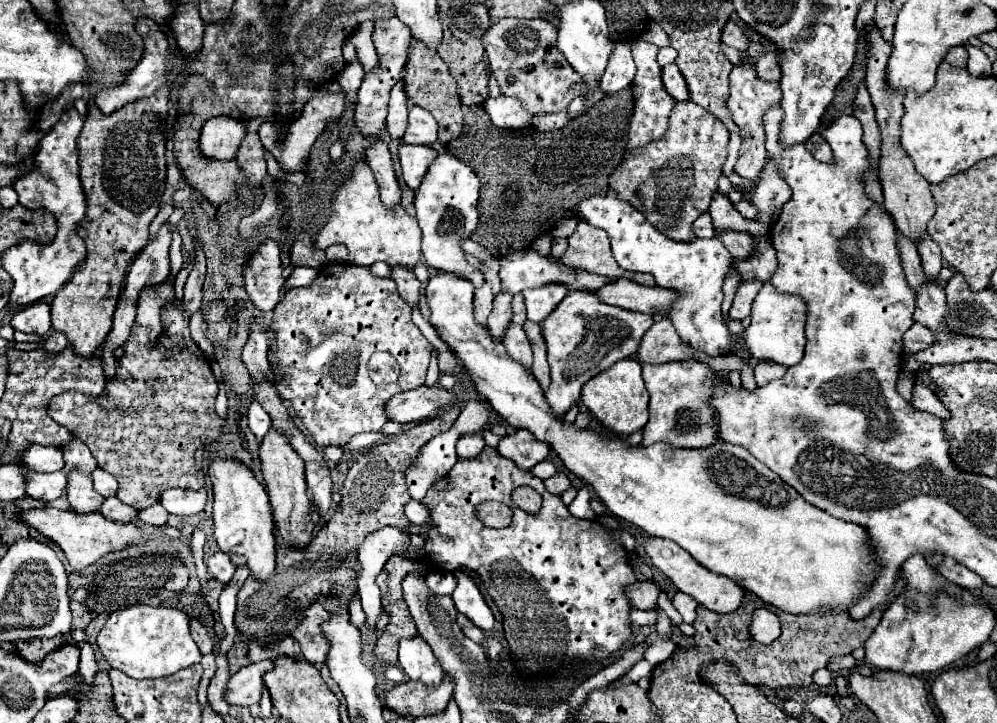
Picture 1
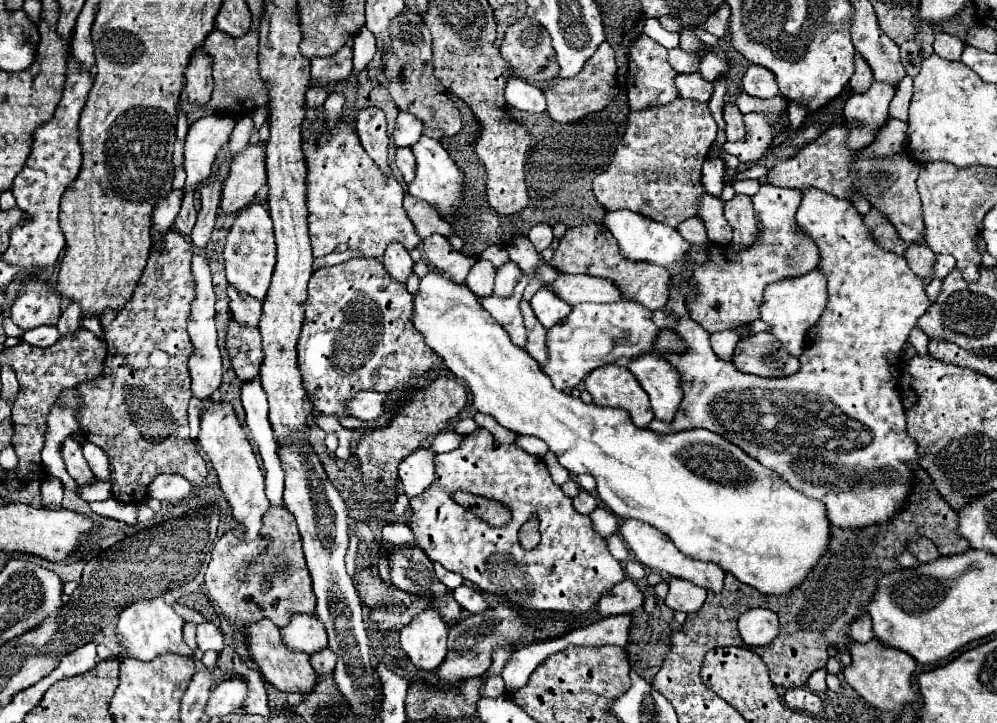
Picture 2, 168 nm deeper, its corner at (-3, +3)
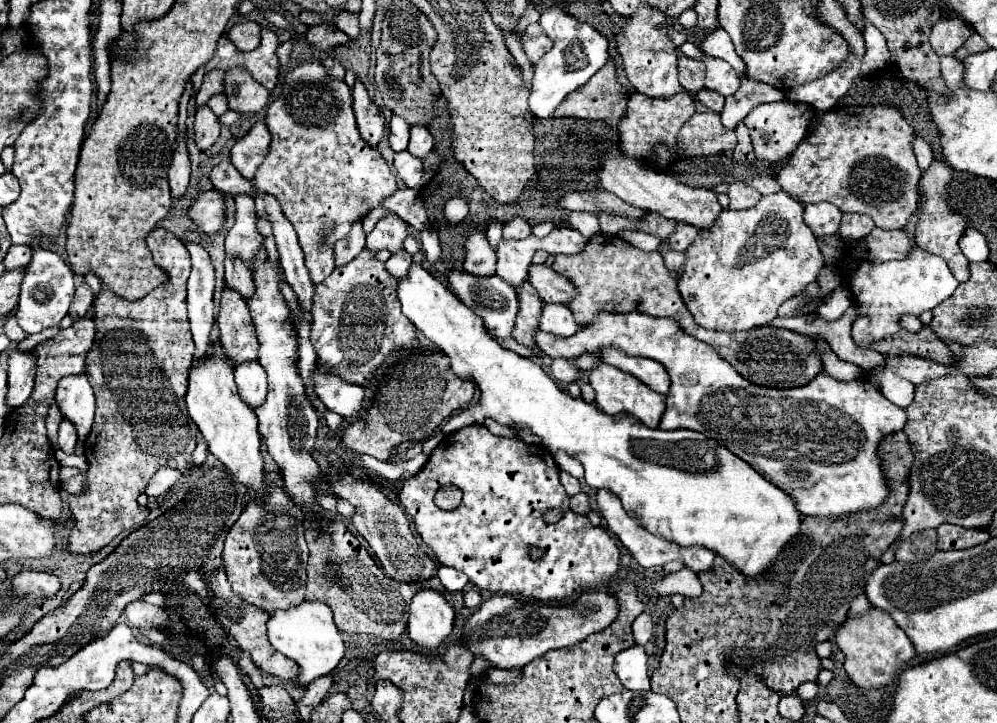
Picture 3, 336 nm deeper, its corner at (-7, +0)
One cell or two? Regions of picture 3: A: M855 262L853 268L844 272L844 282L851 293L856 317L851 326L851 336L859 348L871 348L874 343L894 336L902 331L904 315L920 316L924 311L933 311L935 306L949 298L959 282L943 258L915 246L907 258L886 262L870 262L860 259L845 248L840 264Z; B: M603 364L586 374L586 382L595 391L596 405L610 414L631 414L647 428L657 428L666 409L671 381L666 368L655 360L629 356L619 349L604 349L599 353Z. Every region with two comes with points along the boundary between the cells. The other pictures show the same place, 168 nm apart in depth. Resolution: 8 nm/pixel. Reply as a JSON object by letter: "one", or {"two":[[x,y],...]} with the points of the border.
{"A":"one","B":{"two":[[604,363],[606,362],[631,373],[665,397]]}}

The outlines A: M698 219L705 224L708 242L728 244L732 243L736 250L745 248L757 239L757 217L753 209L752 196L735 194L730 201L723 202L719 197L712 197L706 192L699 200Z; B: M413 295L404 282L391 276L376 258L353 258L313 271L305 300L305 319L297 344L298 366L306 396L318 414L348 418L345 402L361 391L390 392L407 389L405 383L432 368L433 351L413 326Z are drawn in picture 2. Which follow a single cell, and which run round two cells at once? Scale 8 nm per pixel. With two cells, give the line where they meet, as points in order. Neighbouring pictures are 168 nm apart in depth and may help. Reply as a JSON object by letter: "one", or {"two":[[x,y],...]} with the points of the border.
{"A":{"two":[[724,202],[723,215],[732,230],[732,242]]},"B":"one"}

